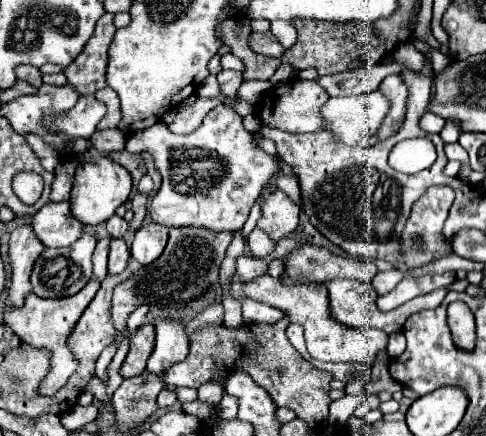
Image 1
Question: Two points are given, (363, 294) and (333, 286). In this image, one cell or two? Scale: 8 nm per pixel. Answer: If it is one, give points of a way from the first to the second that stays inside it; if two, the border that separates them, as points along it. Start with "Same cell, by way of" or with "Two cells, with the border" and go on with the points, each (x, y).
Same cell, by way of (352, 299)

